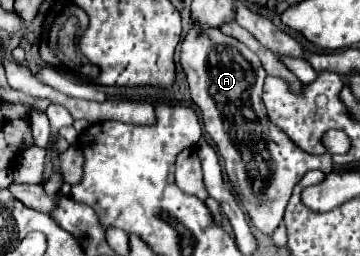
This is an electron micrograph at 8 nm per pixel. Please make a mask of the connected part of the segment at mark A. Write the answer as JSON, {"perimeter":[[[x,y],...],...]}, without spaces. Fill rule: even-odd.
{"perimeter":[[[191,22],[181,42],[181,66],[187,74],[191,100],[201,110],[203,128],[223,158],[237,198],[249,214],[251,224],[271,236],[279,228],[293,186],[303,174],[307,170],[333,172],[331,154],[305,154],[281,128],[271,126],[261,102],[261,88],[267,74],[257,54],[219,28],[201,30],[197,22]]]}

